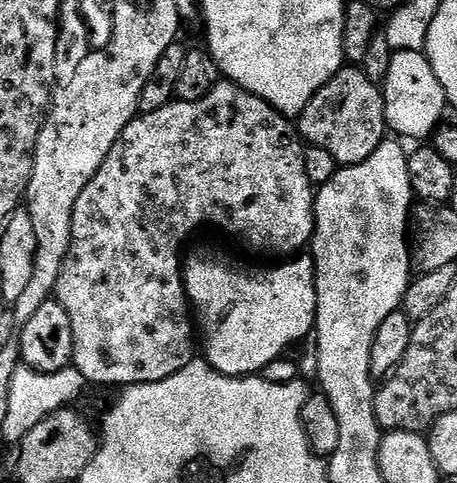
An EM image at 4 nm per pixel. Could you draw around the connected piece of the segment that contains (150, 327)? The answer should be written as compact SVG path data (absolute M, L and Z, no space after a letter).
M221 81L202 97L202 101L173 101L162 109L145 115L137 114L135 119L122 129L114 149L102 161L96 176L82 189L82 197L78 197L78 205L74 205L74 225L72 226L72 244L70 253L62 265L62 273L56 282L56 302L70 313L70 325L74 329L74 353L72 366L89 384L97 383L100 387L116 387L123 389L135 387L137 383L157 383L174 377L186 365L190 365L198 351L198 339L194 334L194 312L188 302L188 294L184 288L184 273L180 250L184 242L199 227L217 227L236 239L241 239L248 247L261 251L264 255L280 255L276 257L296 257L300 251L312 242L316 231L316 191L306 175L304 160L305 144L300 138L297 124L289 116L281 115L270 104L246 89L242 89L231 81Z

